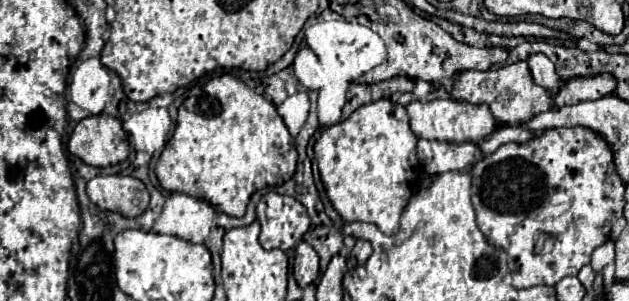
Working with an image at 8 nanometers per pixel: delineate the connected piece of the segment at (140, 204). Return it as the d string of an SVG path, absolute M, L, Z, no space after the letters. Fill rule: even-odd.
M96 175L86 183L86 191L90 191L90 201L96 207L120 213L128 219L140 217L150 201L144 183L124 175Z

